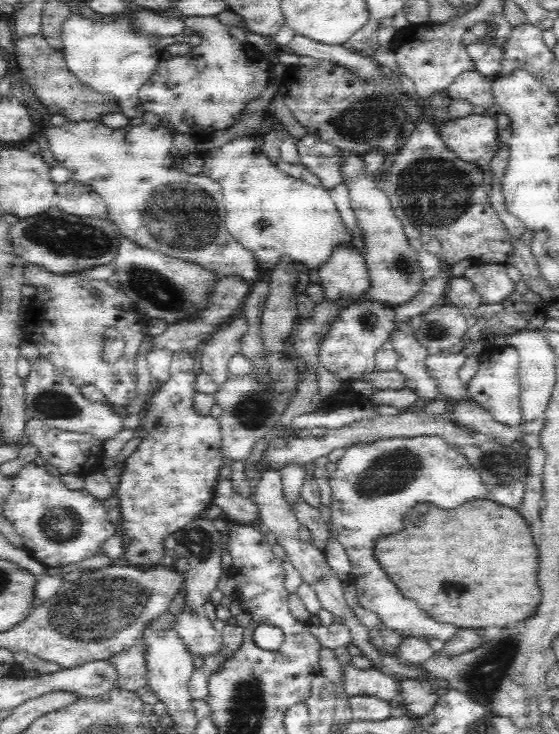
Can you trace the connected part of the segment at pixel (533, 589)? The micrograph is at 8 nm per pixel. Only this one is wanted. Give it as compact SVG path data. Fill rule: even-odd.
M472 500L456 510L442 510L434 504L418 504L404 520L404 530L400 534L382 536L376 540L374 556L392 584L408 600L414 600L432 620L476 632L486 628L514 628L516 624L532 618L540 606L540 554L536 546L538 540L532 536L530 526L518 510L504 508L494 500Z

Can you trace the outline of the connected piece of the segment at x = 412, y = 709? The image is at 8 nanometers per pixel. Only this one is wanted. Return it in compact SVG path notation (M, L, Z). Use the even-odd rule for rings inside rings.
M408 680L400 682L400 702L406 712L410 712L416 718L422 718L424 714L432 712L432 708L438 702L436 688L430 682L424 680Z

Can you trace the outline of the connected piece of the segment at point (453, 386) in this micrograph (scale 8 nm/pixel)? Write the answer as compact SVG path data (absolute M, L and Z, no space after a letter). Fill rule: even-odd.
M440 352L426 358L426 370L428 374L438 382L440 396L446 400L462 400L466 396L466 384L460 382L458 370L462 368L466 356L462 352L450 354Z

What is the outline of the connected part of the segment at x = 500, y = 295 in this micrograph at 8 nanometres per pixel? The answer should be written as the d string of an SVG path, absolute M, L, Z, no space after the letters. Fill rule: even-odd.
M476 262L474 268L464 272L464 278L470 280L484 298L484 304L498 304L510 298L516 290L516 284L508 276L506 264L484 264Z

